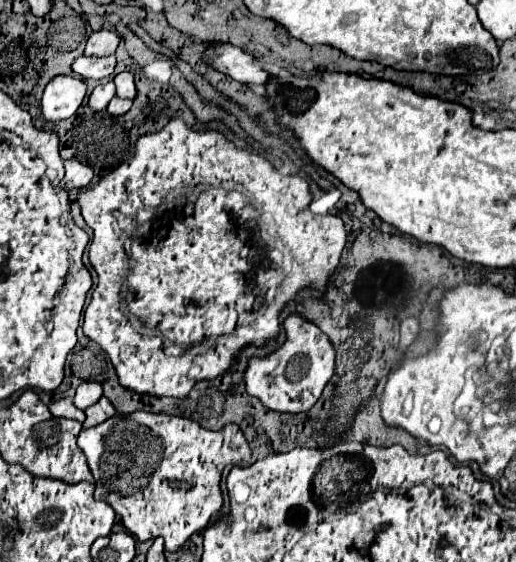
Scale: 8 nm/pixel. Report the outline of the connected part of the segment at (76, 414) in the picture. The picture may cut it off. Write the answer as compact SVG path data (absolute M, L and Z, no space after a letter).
M71 399L55 401L55 403L49 405L49 409L55 417L67 417L67 419L75 419L75 421L81 421L81 423L85 421L85 413L81 409L77 409Z

